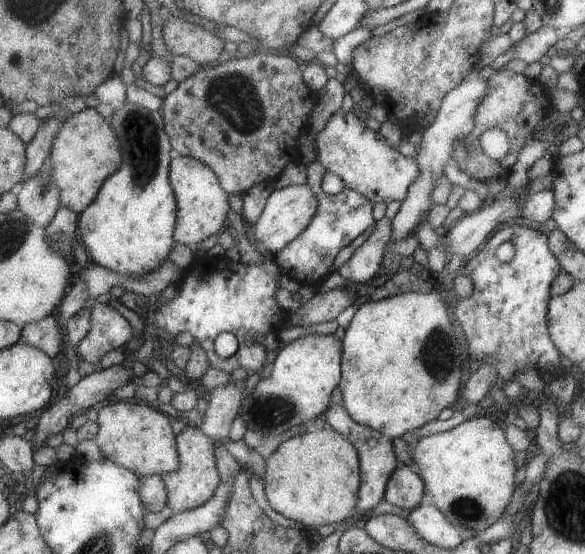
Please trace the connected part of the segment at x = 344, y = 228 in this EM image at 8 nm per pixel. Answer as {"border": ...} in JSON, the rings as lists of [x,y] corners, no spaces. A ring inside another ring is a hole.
{"border":[[[317,160],[308,162],[305,167],[306,184],[315,194],[317,211],[307,227],[297,234],[295,239],[286,243],[285,247],[273,255],[273,260],[279,267],[280,273],[300,284],[303,289],[311,288],[324,281],[328,277],[328,271],[335,270],[333,268],[335,255],[374,223],[371,214],[373,203],[369,199],[358,194],[357,191],[345,187],[334,195],[324,193],[321,190],[321,178],[326,169]]]}

